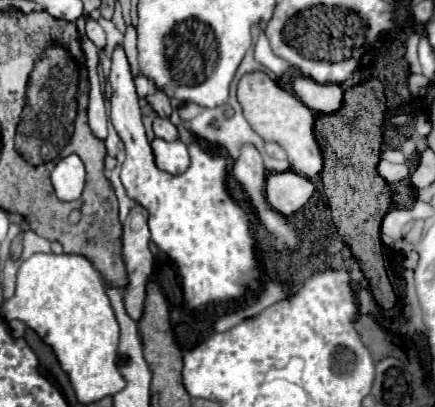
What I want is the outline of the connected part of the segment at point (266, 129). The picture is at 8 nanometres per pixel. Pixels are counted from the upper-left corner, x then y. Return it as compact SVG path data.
M250 72L244 74L238 82L238 102L244 110L246 120L250 126L266 140L278 142L290 160L292 172L304 178L316 178L322 170L322 154L314 140L314 114L294 96L284 92L268 74L264 72Z

